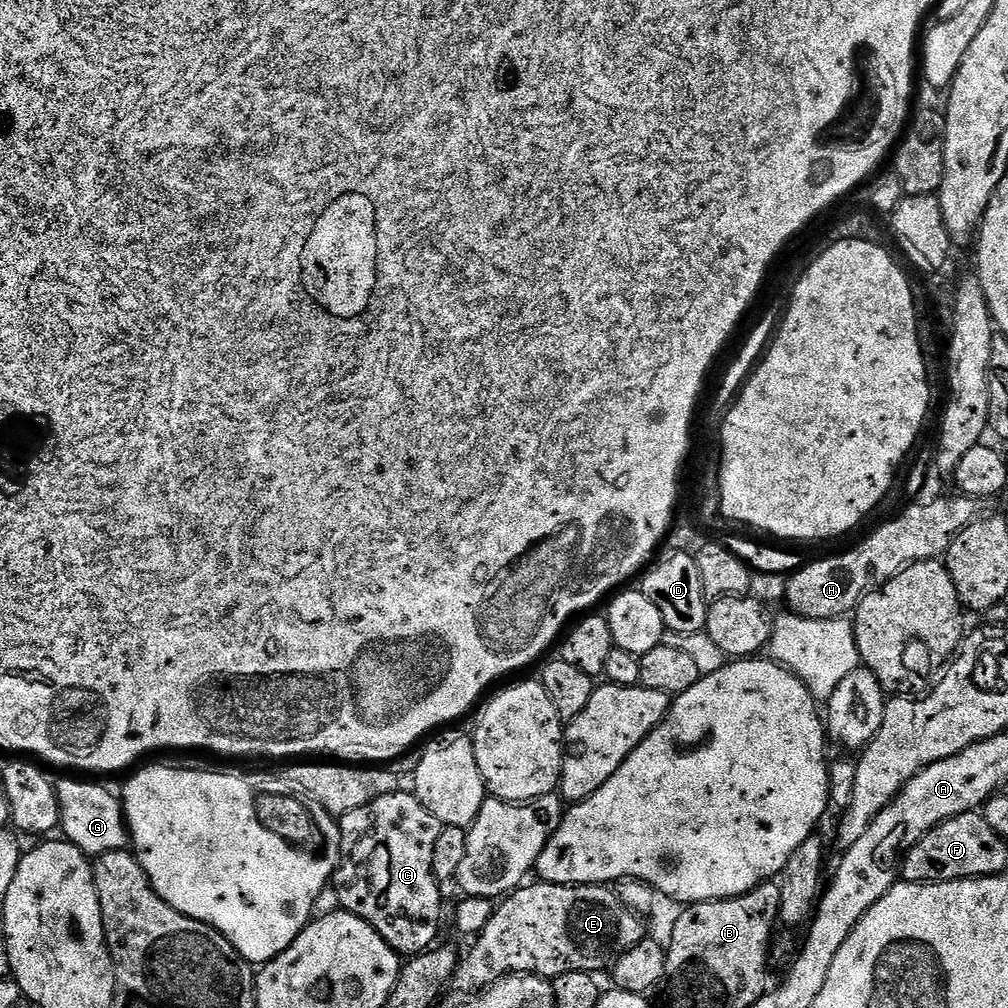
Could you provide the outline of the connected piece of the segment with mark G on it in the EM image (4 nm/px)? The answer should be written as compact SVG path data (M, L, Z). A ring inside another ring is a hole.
M84 780L55 781L56 797L60 807L59 831L63 839L73 844L89 858L107 852L123 852L129 847L128 824L124 820L124 805L121 797L107 792L100 784L87 784Z

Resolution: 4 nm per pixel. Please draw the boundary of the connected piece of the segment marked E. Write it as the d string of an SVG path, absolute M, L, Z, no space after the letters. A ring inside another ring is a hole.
M525 883L495 905L490 922L486 922L480 935L471 941L472 949L459 957L450 985L453 993L479 994L504 976L555 978L567 972L600 974L603 968L604 971L611 969L626 950L638 946L645 939L645 921L631 912L611 887L603 884L532 883Z

